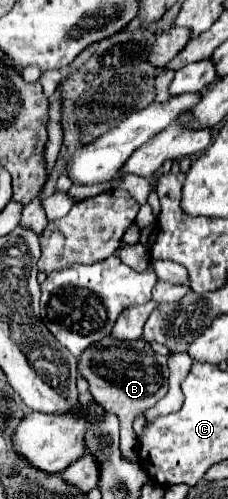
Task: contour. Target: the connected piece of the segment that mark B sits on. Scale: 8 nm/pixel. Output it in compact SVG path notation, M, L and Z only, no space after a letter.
M106 336L106 340L98 340L82 352L78 358L78 372L90 384L90 394L106 412L112 412L120 420L120 448L124 458L138 460L138 440L132 428L132 422L138 414L152 408L158 398L164 398L168 392L168 364L166 358L152 352L150 344L144 340L116 340L114 336Z

